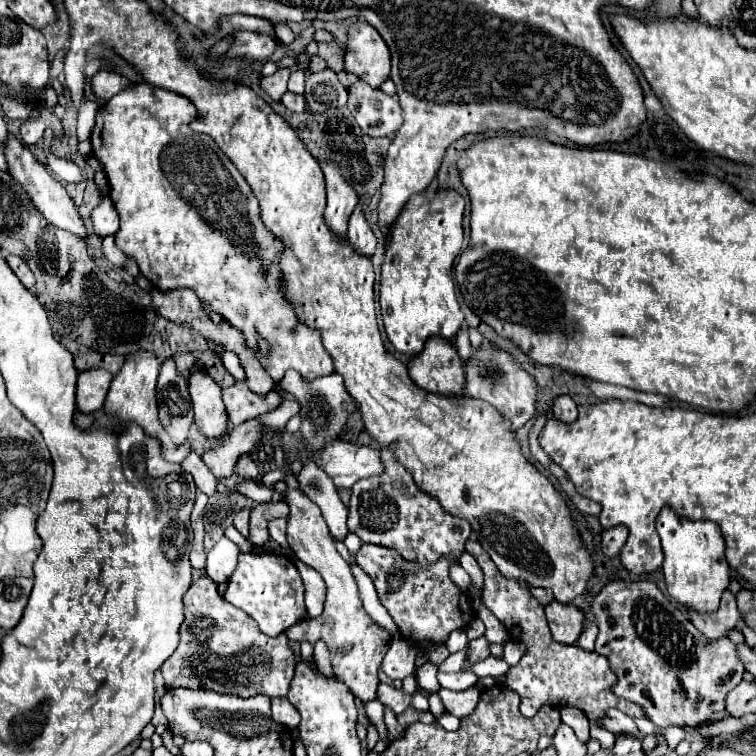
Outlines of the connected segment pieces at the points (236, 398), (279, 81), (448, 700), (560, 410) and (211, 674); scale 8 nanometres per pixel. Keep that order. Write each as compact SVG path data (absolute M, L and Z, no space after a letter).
M237 382L231 388L223 388L221 394L231 426L237 426L249 418L257 418L265 412L271 412L281 404L281 396L277 392L271 390L265 398L261 398L253 394L245 382Z
M281 68L273 76L261 78L261 88L273 102L281 102L281 96L287 92L287 80L289 80L289 70Z
M475 686L463 690L463 692L453 692L453 690L439 690L439 696L443 700L443 706L449 714L463 718L465 714L471 714L479 702L479 690Z
M557 396L551 404L551 412L557 420L563 420L563 422L577 420L577 404L573 402L571 396Z
M203 576L197 578L183 596L185 620L179 628L181 642L171 658L161 666L165 688L207 688L221 694L235 694L251 698L257 694L287 696L295 672L295 654L285 634L275 638L265 636L257 622L229 604L219 592L217 584Z

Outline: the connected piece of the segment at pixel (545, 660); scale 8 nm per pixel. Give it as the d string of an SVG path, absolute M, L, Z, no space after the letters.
M469 540L467 552L479 562L485 574L483 604L501 620L501 624L507 628L513 640L519 640L527 646L527 652L519 660L519 664L507 672L507 682L505 682L507 688L515 690L521 696L523 716L533 718L543 704L557 706L557 708L575 706L587 714L591 722L591 736L599 740L601 748L611 750L615 744L615 734L599 724L599 718L605 714L605 710L619 708L625 714L639 716L639 718L645 718L645 712L641 712L641 706L613 696L611 686L615 684L617 676L609 668L609 660L597 652L587 652L579 646L567 646L555 642L549 632L545 606L537 602L535 596L529 596L529 588L525 588L519 580L509 580L501 576L501 572L497 572L497 566L493 564L493 560L489 560L489 554L483 550L479 542Z

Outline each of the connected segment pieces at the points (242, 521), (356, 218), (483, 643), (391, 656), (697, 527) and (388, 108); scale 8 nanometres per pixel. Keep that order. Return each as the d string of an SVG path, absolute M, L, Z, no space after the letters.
M243 508L235 514L233 518L233 524L235 528L243 534L243 536L249 536L249 514L251 514L251 508Z
M357 206L349 218L349 244L357 254L361 254L365 258L371 258L375 252L375 246L377 246L375 234L371 232L371 228L367 224L361 206Z
M485 636L469 642L469 662L481 662L487 656L491 656L491 652L489 652L489 640Z
M397 636L391 640L391 646L383 658L381 668L391 680L397 680L397 678L403 680L413 674L415 656L417 656L417 646L409 644L409 640Z
M663 508L657 516L657 532L665 552L663 574L667 592L689 610L701 614L715 612L731 580L731 568L725 558L725 540L719 526L715 522L693 522L677 516L671 508Z
M361 78L349 86L347 106L361 130L369 136L393 136L403 124L403 110L397 98L371 88Z

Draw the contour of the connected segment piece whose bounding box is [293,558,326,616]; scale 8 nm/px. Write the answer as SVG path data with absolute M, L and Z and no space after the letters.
M293 558L303 584L305 584L305 604L309 610L309 616L319 616L323 612L323 602L326 598L326 585L320 574L313 568L303 564L301 560Z

